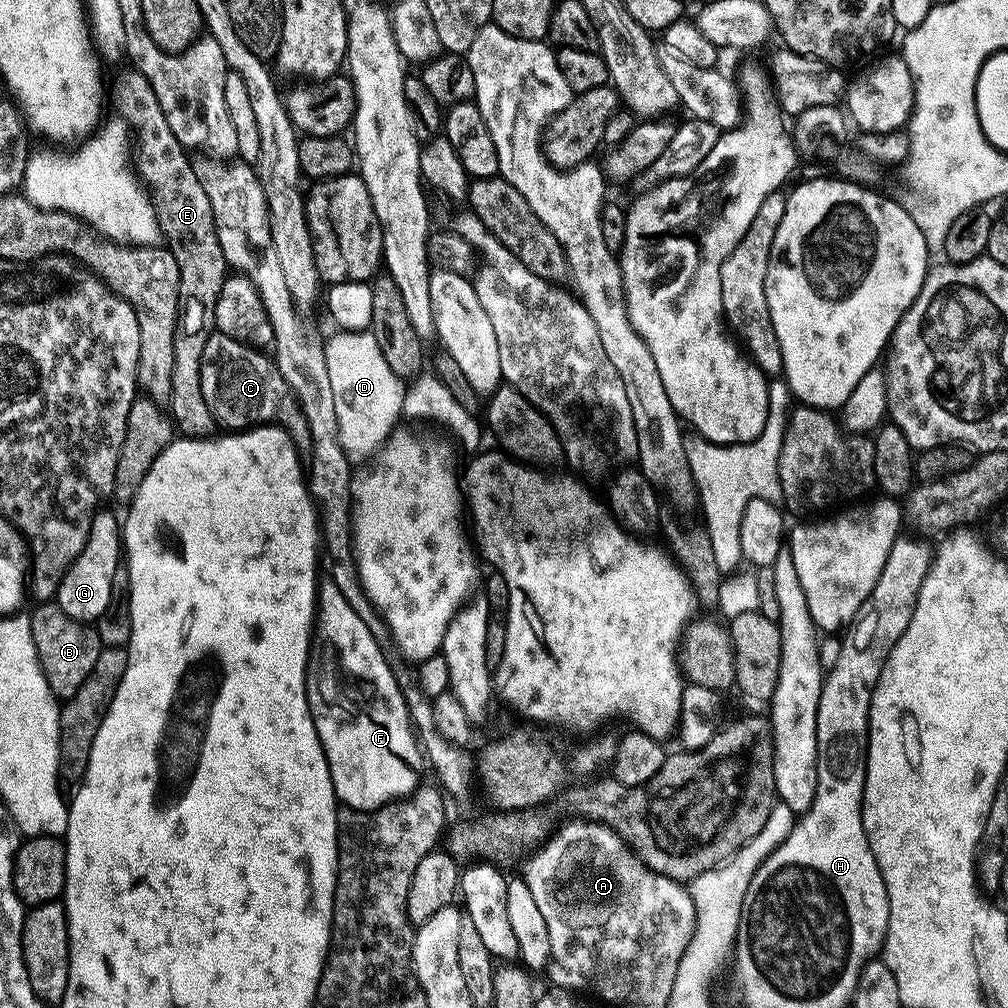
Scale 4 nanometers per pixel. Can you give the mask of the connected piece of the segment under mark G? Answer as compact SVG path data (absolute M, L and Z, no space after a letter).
M97 511L96 517L90 522L90 534L86 538L86 546L82 546L82 554L78 554L78 558L74 558L70 570L66 570L54 597L54 603L62 610L66 610L66 614L70 614L70 618L75 620L96 622L99 619L110 603L110 586L113 585L114 570L122 564L121 521L118 516L116 520L114 513L104 511Z

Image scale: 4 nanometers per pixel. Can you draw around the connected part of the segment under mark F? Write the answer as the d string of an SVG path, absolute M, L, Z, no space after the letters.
M321 579L316 589L316 619L308 649L308 705L330 766L337 801L359 812L373 812L383 804L408 796L421 783L420 771L426 768L417 733L408 717L404 689L401 681L396 681L384 651L335 581Z

